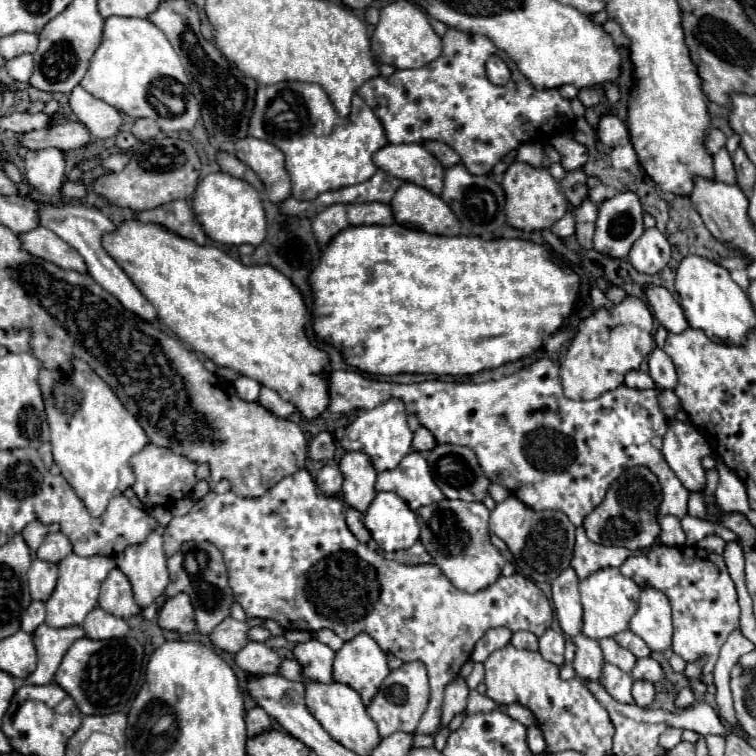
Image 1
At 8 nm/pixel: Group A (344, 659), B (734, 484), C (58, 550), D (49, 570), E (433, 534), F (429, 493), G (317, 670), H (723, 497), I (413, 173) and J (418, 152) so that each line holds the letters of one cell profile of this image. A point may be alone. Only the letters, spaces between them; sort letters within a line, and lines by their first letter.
A
B H
C
D
E
F
G
I J

